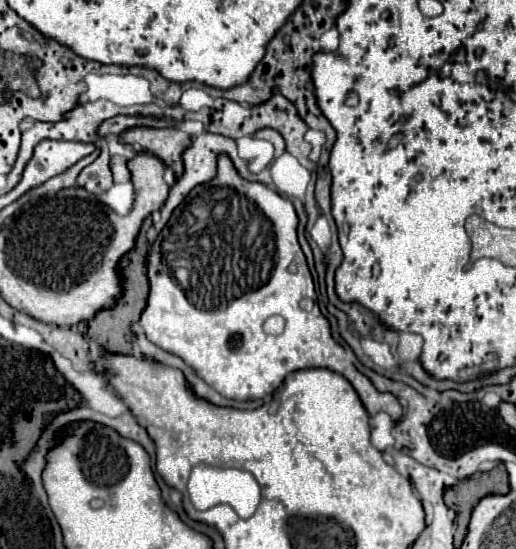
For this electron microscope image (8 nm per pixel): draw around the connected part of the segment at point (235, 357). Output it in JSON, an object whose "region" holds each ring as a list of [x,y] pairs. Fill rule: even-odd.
{"region":[[[221,153],[217,159],[215,179],[191,189],[187,199],[175,207],[171,219],[151,245],[147,255],[149,297],[147,307],[139,317],[139,327],[145,331],[149,341],[173,355],[179,355],[201,379],[225,397],[237,401],[261,399],[273,393],[287,373],[309,367],[325,367],[343,375],[355,387],[369,415],[385,411],[393,417],[393,421],[397,421],[403,415],[403,407],[397,397],[377,391],[373,383],[347,361],[345,349],[333,339],[331,325],[317,305],[313,277],[297,241],[297,225],[299,219],[295,207],[287,197],[263,183],[243,179],[239,171],[235,171],[231,159]],[[269,315],[281,315],[285,319],[285,331],[277,337],[265,335],[261,329]]]}

